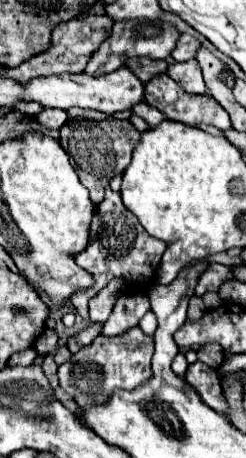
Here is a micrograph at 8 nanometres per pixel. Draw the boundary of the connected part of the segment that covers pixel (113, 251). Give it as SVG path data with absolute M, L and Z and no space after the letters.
M108 185L102 203L94 209L94 217L90 223L90 241L88 241L86 249L76 255L78 267L88 271L94 277L94 283L92 283L92 287L76 291L72 295L74 309L82 317L88 317L88 301L116 277L126 281L130 293L146 291L148 285L152 285L156 279L156 271L158 271L158 265L160 265L164 251L166 251L166 243L148 235L144 231L144 227L140 225L140 221L136 219L136 215L132 215L126 209L120 193L112 191Z

